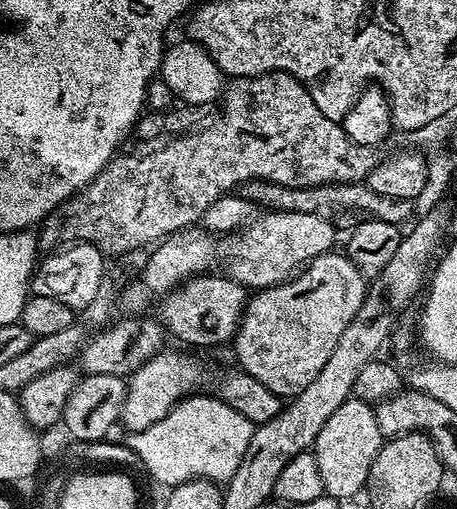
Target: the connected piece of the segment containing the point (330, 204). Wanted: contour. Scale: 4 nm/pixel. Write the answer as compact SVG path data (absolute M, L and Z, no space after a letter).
M249 181L243 186L243 196L267 207L272 211L286 213L317 213L322 219L336 226L337 230L348 231L353 225L363 221L381 221L391 225L403 226L404 220L412 213L412 201L390 199L370 191L367 183L337 183L334 185L315 185L313 189L287 189L267 181Z

